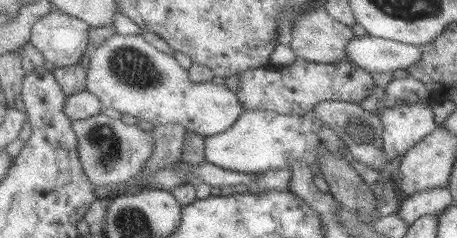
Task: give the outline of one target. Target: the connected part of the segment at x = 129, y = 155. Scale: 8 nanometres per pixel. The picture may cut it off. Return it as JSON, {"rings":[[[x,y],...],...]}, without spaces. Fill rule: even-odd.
{"rings":[[[100,114],[73,122],[78,136],[79,158],[90,181],[96,186],[119,186],[131,182],[147,167],[154,151],[155,139],[152,131],[144,131],[136,124],[127,125],[120,118],[112,119]]]}

